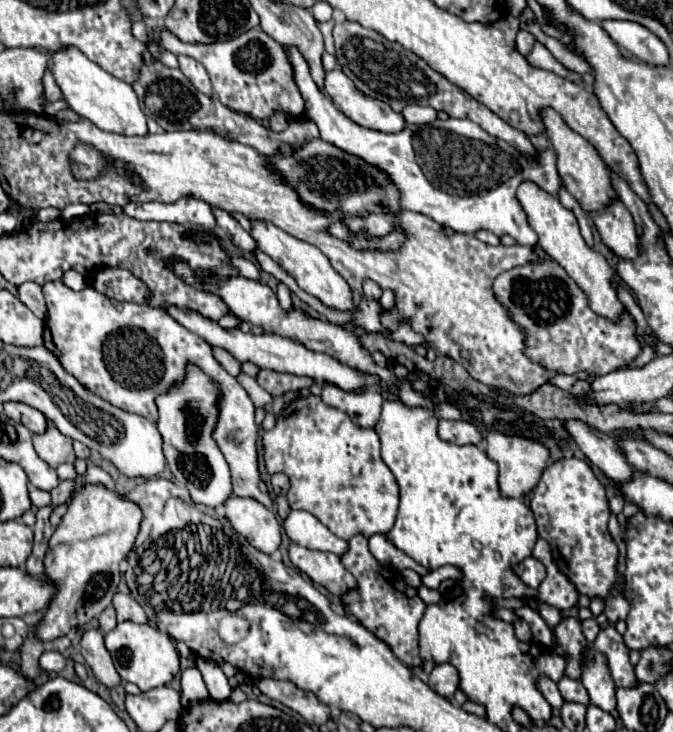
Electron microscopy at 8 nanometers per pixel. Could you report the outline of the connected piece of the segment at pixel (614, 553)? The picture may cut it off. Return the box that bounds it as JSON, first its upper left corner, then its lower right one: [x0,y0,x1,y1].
[530,458,630,624]

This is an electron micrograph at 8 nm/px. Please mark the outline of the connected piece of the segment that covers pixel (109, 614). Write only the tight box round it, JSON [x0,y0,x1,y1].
[98,606,118,632]

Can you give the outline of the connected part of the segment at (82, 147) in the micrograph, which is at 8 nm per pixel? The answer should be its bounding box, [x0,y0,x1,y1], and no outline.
[70,144,142,184]

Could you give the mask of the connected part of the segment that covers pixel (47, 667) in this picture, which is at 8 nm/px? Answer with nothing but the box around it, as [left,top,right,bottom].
[39,651,66,672]

